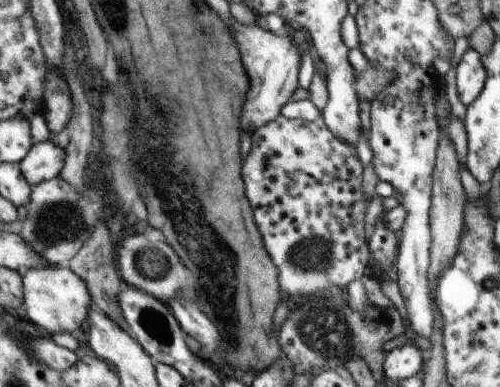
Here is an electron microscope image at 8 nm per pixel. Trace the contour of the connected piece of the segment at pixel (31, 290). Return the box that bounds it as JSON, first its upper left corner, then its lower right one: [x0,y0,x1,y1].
[23,265,94,336]

